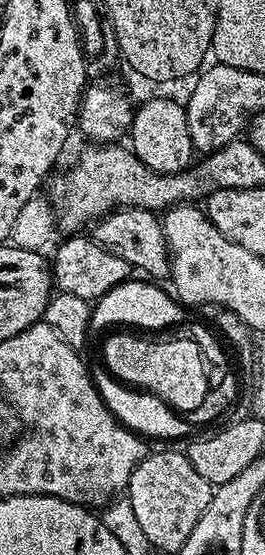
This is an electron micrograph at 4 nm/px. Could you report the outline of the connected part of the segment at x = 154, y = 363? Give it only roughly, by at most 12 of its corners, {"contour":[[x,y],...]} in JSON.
{"contour":[[111,335],[102,366],[179,413],[208,391],[186,337]]}

